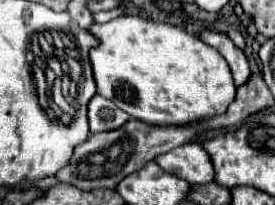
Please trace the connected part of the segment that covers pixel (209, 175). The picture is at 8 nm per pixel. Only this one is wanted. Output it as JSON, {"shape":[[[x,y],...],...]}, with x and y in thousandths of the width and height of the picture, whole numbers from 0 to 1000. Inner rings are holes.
{"shape":[[[673,698],[564,776],[622,854],[673,873],[695,902],[738,902],[782,883],[775,795],[753,737],[724,698]]]}

